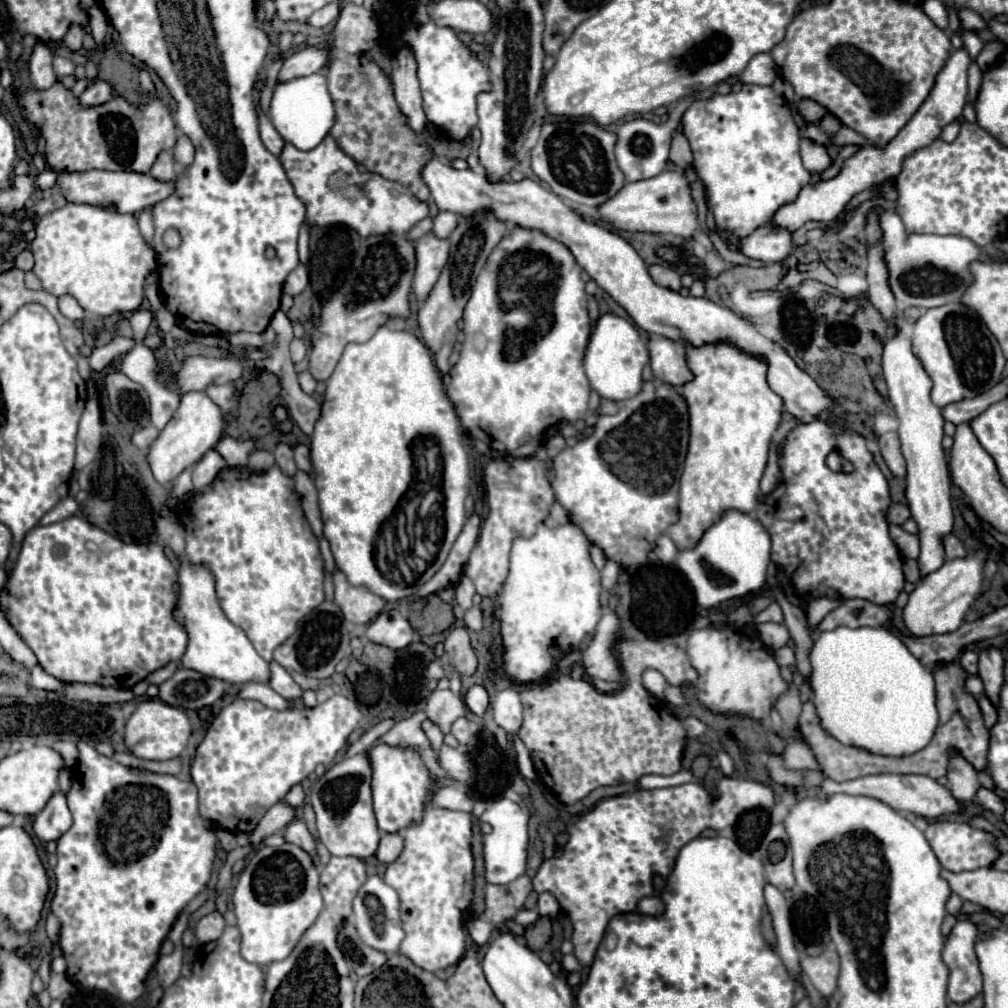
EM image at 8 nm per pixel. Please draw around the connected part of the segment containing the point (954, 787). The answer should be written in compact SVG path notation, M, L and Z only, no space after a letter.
M952 757L950 767L948 767L948 783L950 783L950 793L954 795L954 799L958 799L960 803L968 803L976 797L978 789L980 789L980 781L978 781L978 773L974 771L974 767L962 759L962 757Z

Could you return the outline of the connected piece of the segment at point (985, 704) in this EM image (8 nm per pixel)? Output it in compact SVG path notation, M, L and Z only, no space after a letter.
M982 697L980 699L980 709L982 709L982 715L984 715L984 721L986 721L986 727L988 729L992 729L994 727L994 723L998 721L998 709L986 699L986 697Z

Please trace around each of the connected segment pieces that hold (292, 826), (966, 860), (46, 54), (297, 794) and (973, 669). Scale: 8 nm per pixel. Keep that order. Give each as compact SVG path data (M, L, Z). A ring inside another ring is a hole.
M296 815L286 827L284 827L284 839L288 841L288 843L294 843L294 845L298 845L298 847L302 847L304 851L308 851L314 859L316 859L316 843L314 843L314 839L312 839L312 835L308 833L308 829L306 829L306 823L304 823L304 819L300 817L300 815Z
M932 823L928 825L928 829L924 831L926 839L930 843L930 847L934 849L940 865L948 871L972 871L972 869L980 869L980 867L990 867L1000 853L994 849L992 841L994 837L990 833L984 833L980 829L970 827L968 823Z
M36 41L30 57L30 79L36 89L48 89L54 81L54 69L52 69L54 51L44 41Z
M294 785L294 787L286 793L286 797L284 797L282 801L284 801L284 803L288 803L294 811L300 811L300 809L304 807L304 801L306 801L304 787L302 787L302 785Z
M962 651L960 663L962 663L962 667L964 667L970 675L978 673L978 653L976 653L976 651Z

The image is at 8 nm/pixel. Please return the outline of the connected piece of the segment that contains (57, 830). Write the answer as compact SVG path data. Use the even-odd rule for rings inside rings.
M58 791L34 819L34 835L40 841L58 841L72 825L66 797Z

